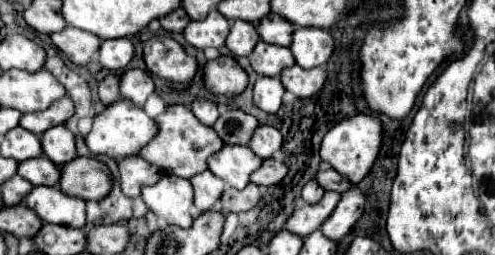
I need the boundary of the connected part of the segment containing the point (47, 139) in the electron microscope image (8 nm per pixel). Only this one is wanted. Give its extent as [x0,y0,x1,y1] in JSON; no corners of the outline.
[40,126,76,164]

